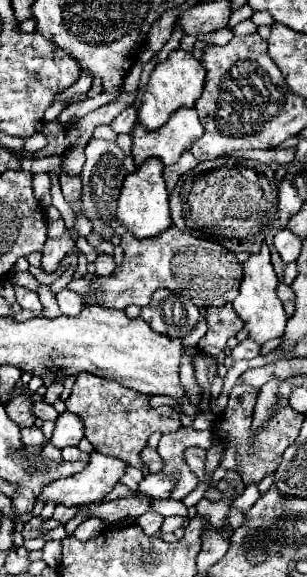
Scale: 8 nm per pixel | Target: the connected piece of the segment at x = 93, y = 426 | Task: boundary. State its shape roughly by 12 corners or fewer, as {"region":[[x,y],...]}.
{"region":[[78,375],[66,409],[94,451],[148,473],[152,433],[182,427],[172,407],[98,375]]}

